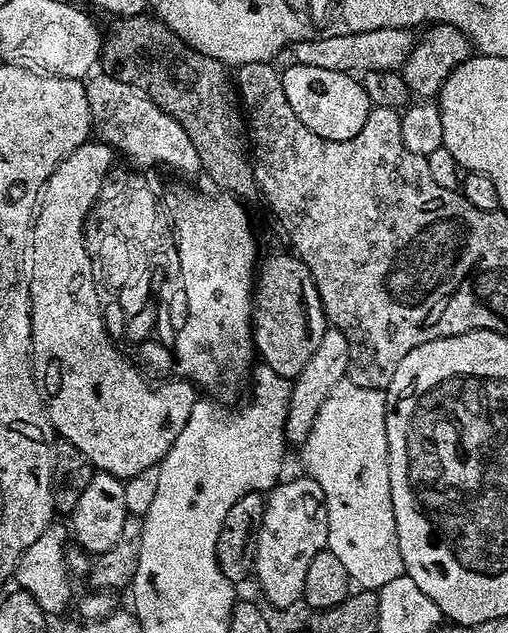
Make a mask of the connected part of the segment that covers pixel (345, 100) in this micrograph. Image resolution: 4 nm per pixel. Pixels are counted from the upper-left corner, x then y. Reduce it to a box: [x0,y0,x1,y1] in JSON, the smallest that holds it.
[280,62,371,141]

